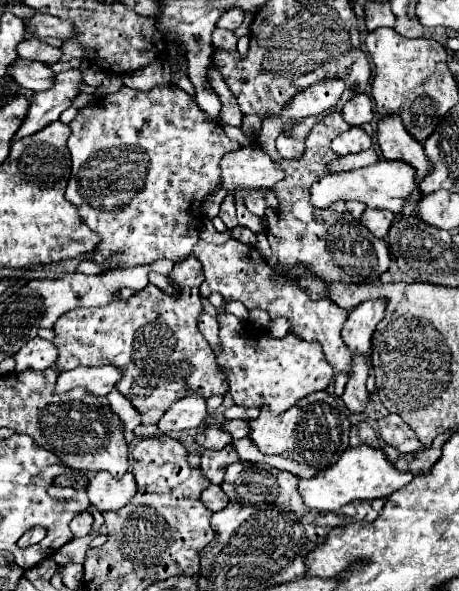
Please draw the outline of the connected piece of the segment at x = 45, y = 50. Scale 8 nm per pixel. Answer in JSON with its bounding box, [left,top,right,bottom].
[17,37,61,65]

